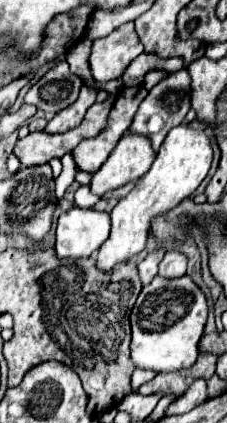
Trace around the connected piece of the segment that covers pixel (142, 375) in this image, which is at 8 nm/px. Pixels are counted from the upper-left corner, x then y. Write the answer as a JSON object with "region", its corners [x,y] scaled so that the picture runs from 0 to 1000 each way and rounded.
{"region":[[[599,870],[590,884],[581,884],[581,913],[590,913],[590,917],[617,917],[634,903],[670,898],[678,889],[687,889],[687,884],[661,879],[661,875],[617,875],[617,870]]]}

